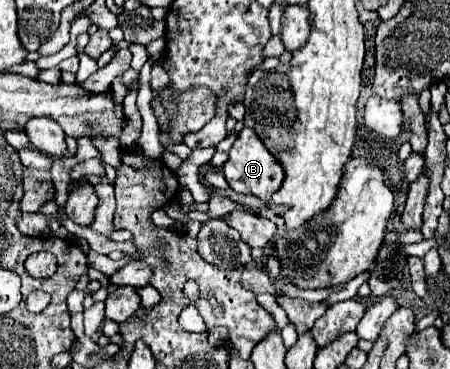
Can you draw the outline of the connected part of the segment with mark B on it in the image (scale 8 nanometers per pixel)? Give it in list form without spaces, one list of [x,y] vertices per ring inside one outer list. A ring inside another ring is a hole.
[[[244,128],[234,146],[230,148],[230,154],[228,154],[228,160],[224,162],[222,166],[222,172],[226,176],[226,182],[228,186],[234,190],[234,192],[240,192],[240,194],[254,194],[262,200],[270,200],[272,194],[280,188],[282,184],[282,166],[274,160],[274,156],[266,150],[266,146],[262,144],[262,140],[258,140],[256,132],[250,130],[250,128]]]

